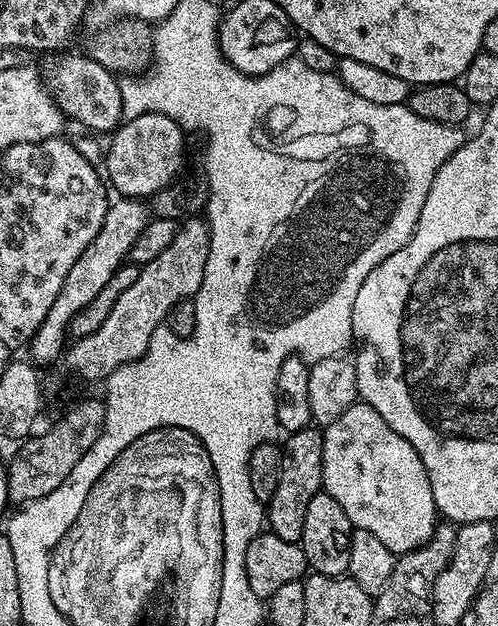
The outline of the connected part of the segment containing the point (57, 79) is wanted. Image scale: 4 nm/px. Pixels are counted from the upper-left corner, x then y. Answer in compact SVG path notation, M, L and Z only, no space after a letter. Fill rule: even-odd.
M91 54L64 55L56 59L48 68L43 68L42 78L52 93L52 98L60 104L61 111L69 120L81 123L92 131L115 132L124 119L120 79L107 71Z

